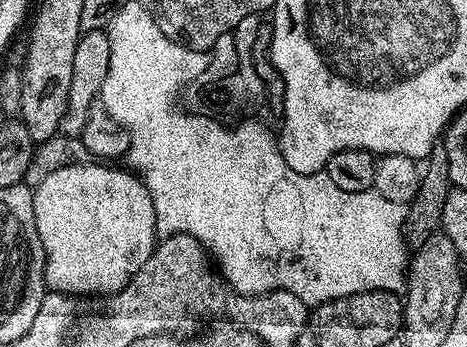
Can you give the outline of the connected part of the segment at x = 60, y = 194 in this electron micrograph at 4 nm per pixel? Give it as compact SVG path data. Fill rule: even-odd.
M98 161L72 164L48 174L33 188L36 229L46 250L49 290L63 291L66 295L108 295L120 290L148 261L156 246L152 197L142 180L126 171Z

